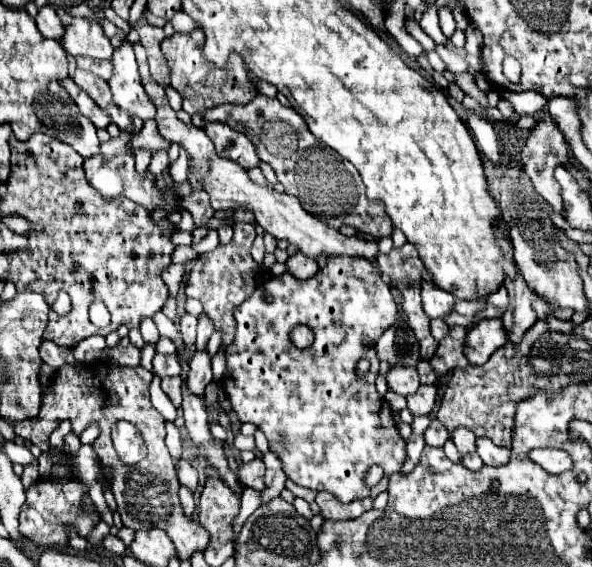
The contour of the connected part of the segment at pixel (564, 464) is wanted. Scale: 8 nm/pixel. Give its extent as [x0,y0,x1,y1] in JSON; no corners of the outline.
[528,450,572,474]

